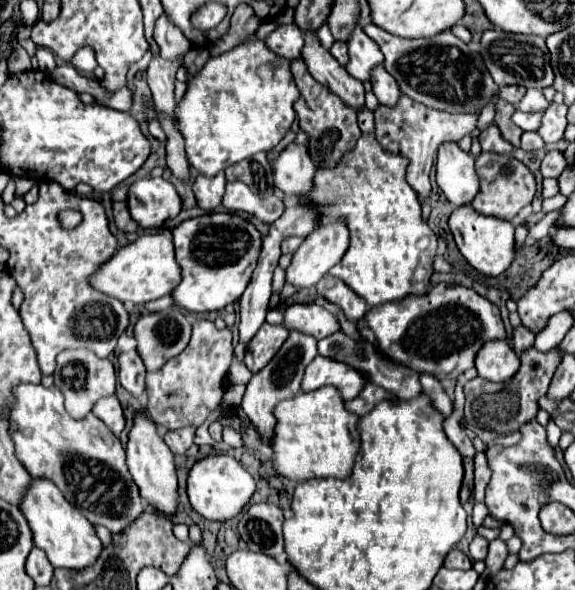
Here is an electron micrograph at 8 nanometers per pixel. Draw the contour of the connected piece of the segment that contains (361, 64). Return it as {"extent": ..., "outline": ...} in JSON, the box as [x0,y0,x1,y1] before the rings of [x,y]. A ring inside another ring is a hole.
{"extent":[347,24,383,82],"outline":[[[357,24],[347,40],[347,48],[349,48],[349,62],[347,62],[347,72],[351,72],[351,76],[355,76],[357,80],[365,82],[369,80],[369,72],[375,64],[383,62],[383,54],[379,50],[379,46],[363,32],[361,24]]]}

